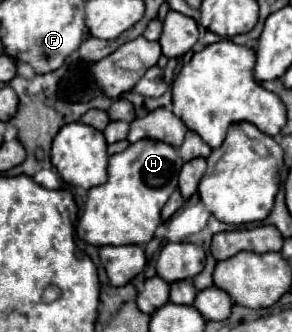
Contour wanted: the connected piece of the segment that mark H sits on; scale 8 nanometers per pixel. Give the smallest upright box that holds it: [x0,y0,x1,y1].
[77,139,183,247]

